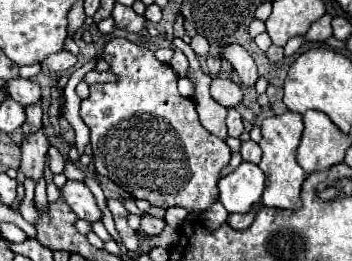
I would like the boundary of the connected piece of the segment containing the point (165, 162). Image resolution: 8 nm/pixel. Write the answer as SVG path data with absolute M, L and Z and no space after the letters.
M113 37L103 47L103 59L111 65L109 71L115 73L117 81L89 85L91 93L81 101L81 119L91 131L97 173L109 177L135 199L147 199L151 205L165 209L179 206L197 214L207 211L219 197L217 181L231 159L227 143L199 123L195 101L179 95L177 75L169 65L157 61L151 49L123 37Z

